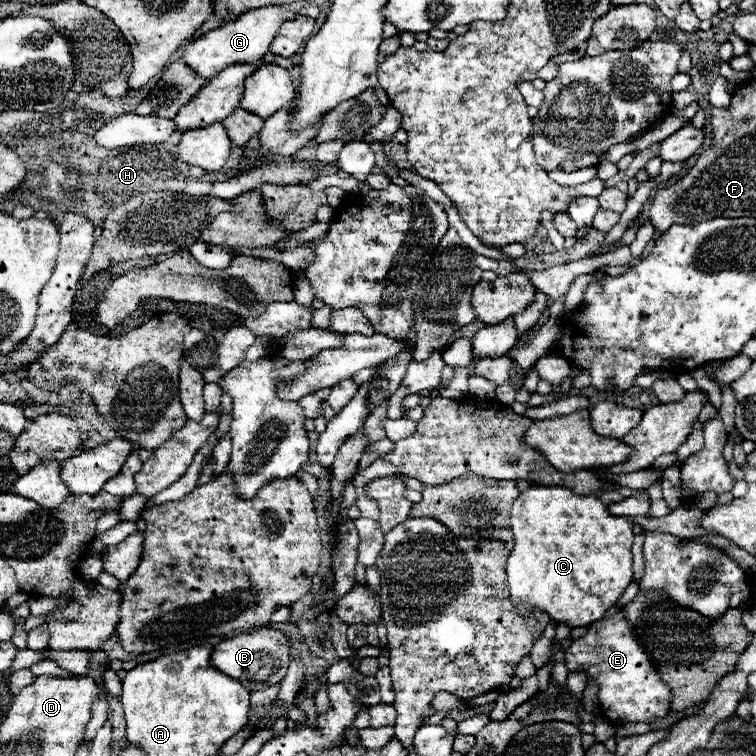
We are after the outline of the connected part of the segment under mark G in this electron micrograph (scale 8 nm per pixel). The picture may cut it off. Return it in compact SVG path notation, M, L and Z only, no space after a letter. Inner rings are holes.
M265 6L265 8L247 10L235 22L227 22L227 24L207 32L207 34L203 34L195 42L191 42L185 48L181 60L195 74L199 74L205 80L211 80L213 76L217 76L223 68L231 66L231 64L255 64L269 50L269 44L275 38L275 32L279 30L281 22L289 20L291 16L297 16L297 14L283 8L283 6Z

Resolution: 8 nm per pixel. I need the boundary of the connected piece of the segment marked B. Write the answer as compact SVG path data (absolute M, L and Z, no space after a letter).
M265 626L265 628L253 628L249 632L239 632L231 638L221 640L211 654L211 664L223 674L239 680L249 692L255 692L283 680L291 660L289 654L291 654L291 642L285 636L285 632L281 632L279 628Z

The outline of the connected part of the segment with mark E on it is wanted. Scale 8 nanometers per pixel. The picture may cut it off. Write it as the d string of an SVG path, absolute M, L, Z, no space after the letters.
M623 610L591 624L583 638L573 640L565 650L565 662L569 670L587 670L589 678L599 684L603 714L613 722L655 722L671 710L671 688L663 684L663 678L647 656L647 650L639 644L639 638L635 638Z

